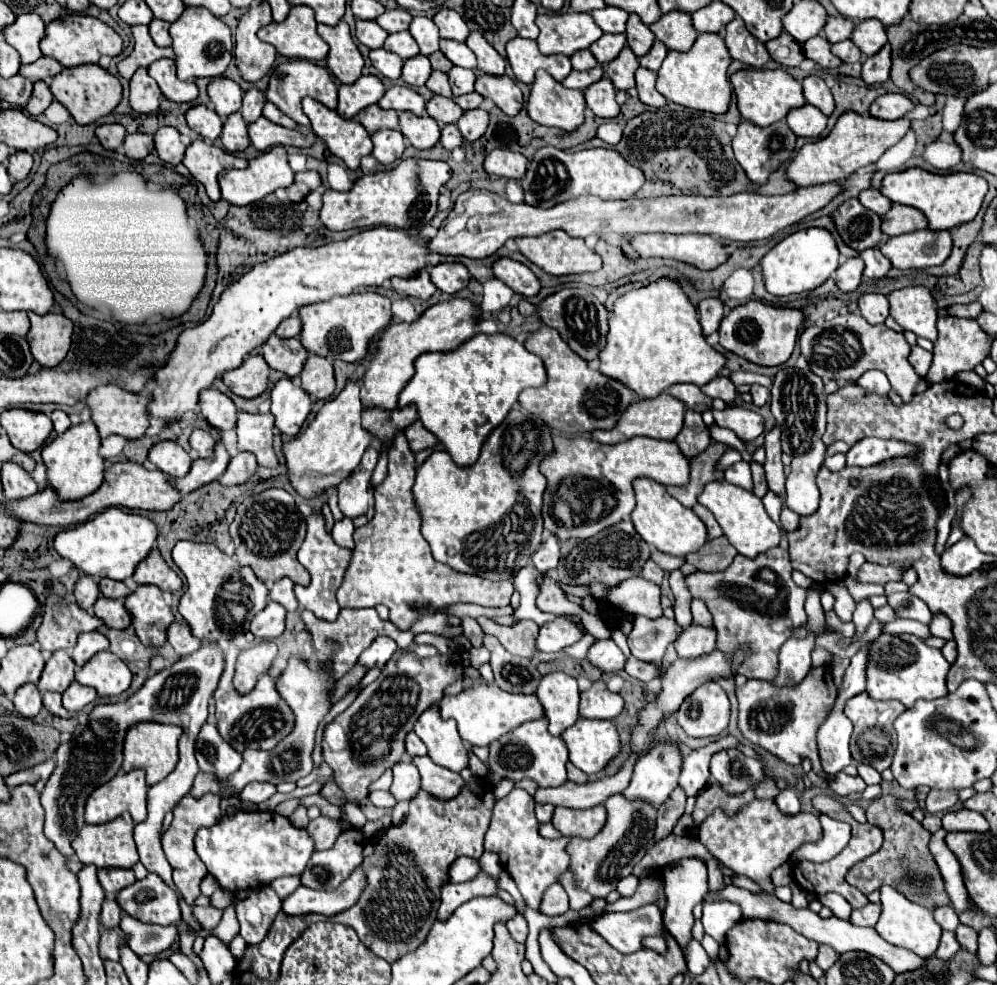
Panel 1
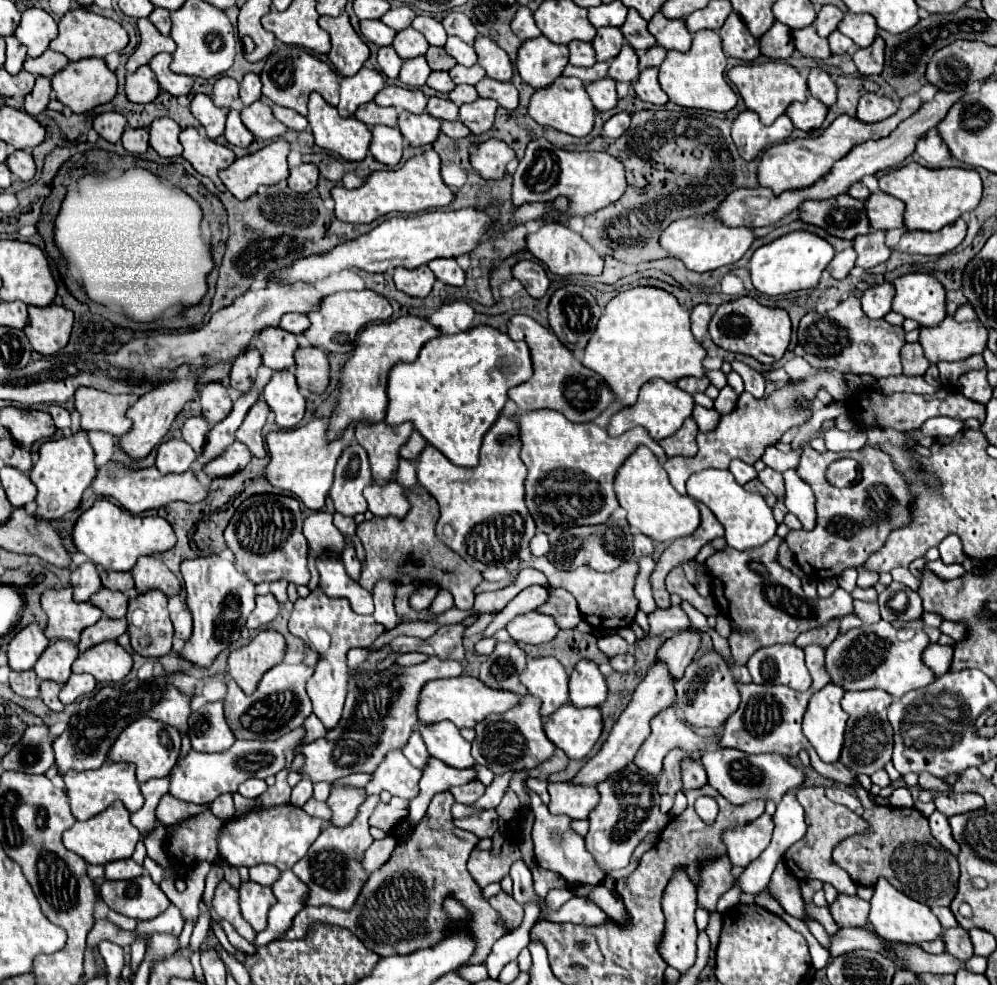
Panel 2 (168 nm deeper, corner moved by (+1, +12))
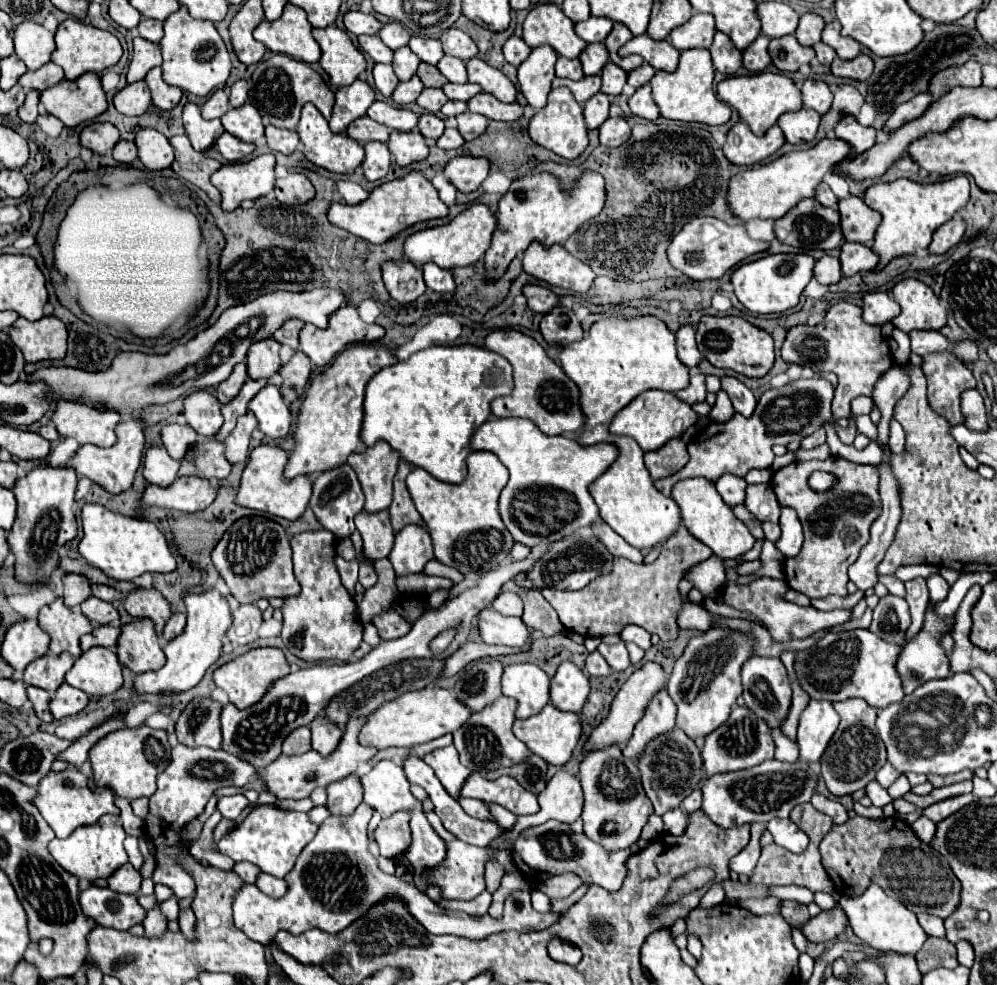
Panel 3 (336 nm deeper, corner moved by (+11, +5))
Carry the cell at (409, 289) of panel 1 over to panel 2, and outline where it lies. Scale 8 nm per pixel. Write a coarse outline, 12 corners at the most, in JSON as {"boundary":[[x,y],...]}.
{"boundary":[[428,265],[394,271],[396,287],[428,297],[436,275]]}

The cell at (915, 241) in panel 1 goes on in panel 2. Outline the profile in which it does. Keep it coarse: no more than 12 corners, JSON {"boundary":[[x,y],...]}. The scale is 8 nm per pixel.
{"boundary":[[958,219],[938,233],[904,233],[896,249],[944,255],[966,237]]}

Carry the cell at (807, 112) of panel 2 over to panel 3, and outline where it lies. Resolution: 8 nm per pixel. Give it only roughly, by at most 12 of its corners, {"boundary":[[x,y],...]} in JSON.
{"boundary":[[808,108],[778,118],[786,142],[812,142],[820,114]]}

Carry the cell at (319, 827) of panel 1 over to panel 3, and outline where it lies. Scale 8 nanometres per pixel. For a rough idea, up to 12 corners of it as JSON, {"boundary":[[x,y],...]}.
{"boundary":[[356,774],[328,786],[332,816],[350,816],[362,802]]}

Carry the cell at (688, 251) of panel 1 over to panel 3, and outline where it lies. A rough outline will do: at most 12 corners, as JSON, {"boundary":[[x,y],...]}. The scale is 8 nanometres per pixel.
{"boundary":[[694,218],[672,238],[670,264],[722,278],[766,250],[742,226]]}

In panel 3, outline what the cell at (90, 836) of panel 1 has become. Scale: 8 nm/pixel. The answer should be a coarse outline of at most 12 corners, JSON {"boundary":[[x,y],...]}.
{"boundary":[[104,814],[48,850],[80,880],[108,878],[128,856],[120,818]]}

